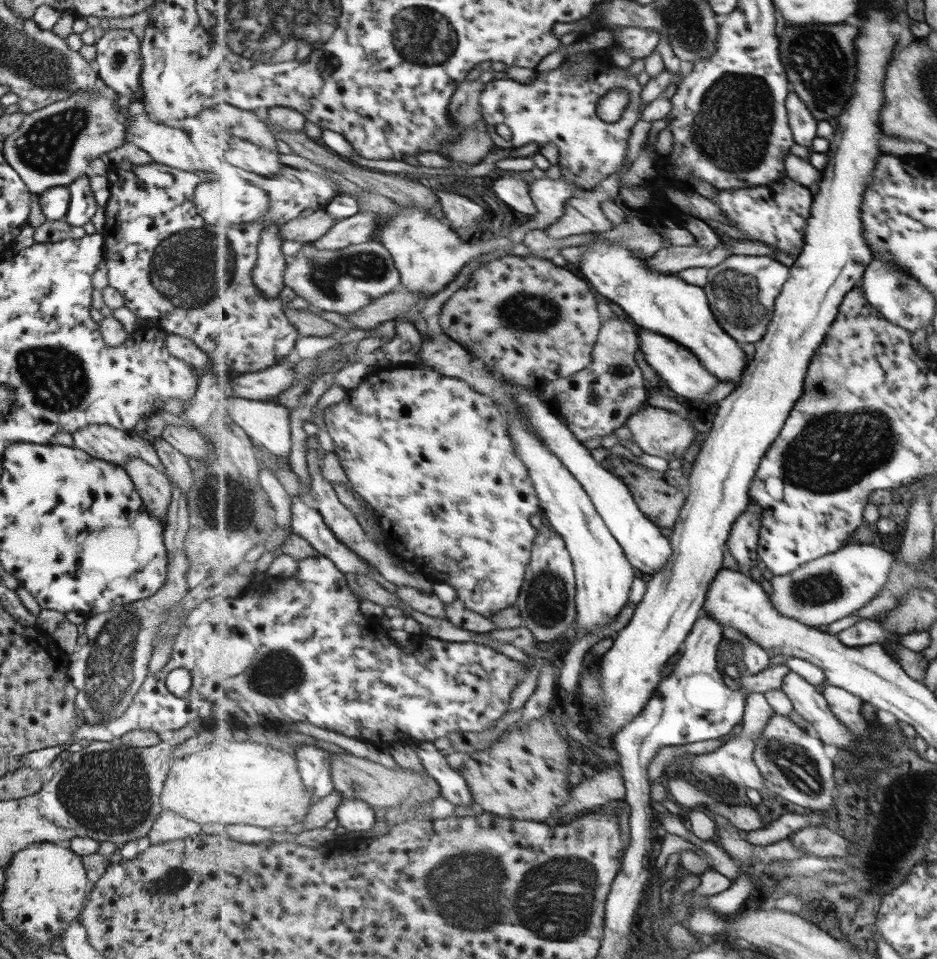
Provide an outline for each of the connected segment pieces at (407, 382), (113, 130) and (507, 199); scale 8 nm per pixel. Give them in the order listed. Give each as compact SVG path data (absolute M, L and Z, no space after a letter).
M401 365L395 369L377 369L376 373L369 374L357 388L348 390L342 401L325 408L323 418L325 426L332 437L335 446L333 452L337 454L339 462L345 470L353 489L374 509L379 525L383 530L384 544L393 556L395 556L395 558L410 563L419 572L425 571L427 573L429 572L429 574L434 574L435 572L438 573L441 576L441 578L439 578L439 582L452 586L456 591L457 598L461 602L464 602L467 608L470 608L471 610L474 610L487 618L494 617L497 612L501 612L501 610L505 610L505 608L509 608L509 606L513 606L515 602L518 602L522 591L522 586L524 586L526 570L528 570L528 564L530 563L530 560L532 560L534 540L536 540L537 535L540 534L535 526L531 526L531 520L529 520L529 518L531 518L537 510L542 510L542 508L540 506L540 498L538 497L536 486L533 485L531 476L529 476L528 466L525 464L524 460L521 460L520 454L517 452L516 442L513 440L512 434L510 433L510 424L508 423L506 416L503 412L501 412L499 405L497 405L490 396L485 396L484 394L477 392L468 382L465 382L460 378L445 376L430 367L422 365Z
M99 78L94 86L96 93L88 93L83 89L70 94L70 97L63 100L53 102L36 110L35 112L26 114L20 128L15 132L6 136L3 140L2 155L7 164L18 174L18 177L24 182L29 193L43 193L47 188L55 186L67 187L67 185L78 178L78 176L89 174L90 160L100 158L102 154L109 152L112 148L117 148L124 140L124 126L118 121L116 113L116 102L119 101L119 95L112 97L102 93L107 89L106 84Z
M517 174L502 175L493 182L492 190L516 215L535 216L539 210L530 196L531 184Z

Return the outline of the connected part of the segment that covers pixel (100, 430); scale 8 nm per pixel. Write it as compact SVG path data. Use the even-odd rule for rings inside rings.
M88 424L70 435L73 447L99 460L122 467L130 458L138 458L154 466L159 472L164 470L151 443L139 436L131 436L131 433L111 428L107 424Z

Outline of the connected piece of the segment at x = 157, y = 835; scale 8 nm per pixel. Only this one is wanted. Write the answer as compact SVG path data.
M162 810L155 818L153 825L146 834L151 845L164 843L170 840L190 837L204 829L195 822L181 818L173 812Z

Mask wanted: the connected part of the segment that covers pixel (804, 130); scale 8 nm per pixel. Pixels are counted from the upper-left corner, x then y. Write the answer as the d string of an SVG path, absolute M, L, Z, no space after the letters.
M795 91L788 94L787 108L798 150L808 156L810 146L813 146L813 140L817 138L819 122Z

